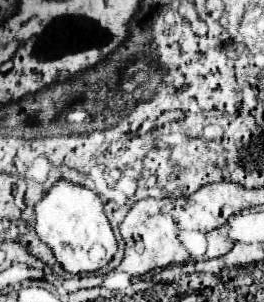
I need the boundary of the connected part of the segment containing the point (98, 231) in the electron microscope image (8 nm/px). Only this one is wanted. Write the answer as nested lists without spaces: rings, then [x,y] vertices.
[[[65,178],[55,180],[49,192],[45,192],[35,204],[35,230],[39,238],[49,244],[63,268],[71,274],[95,272],[103,268],[117,252],[117,242],[103,212],[101,198],[87,186],[69,182]]]

